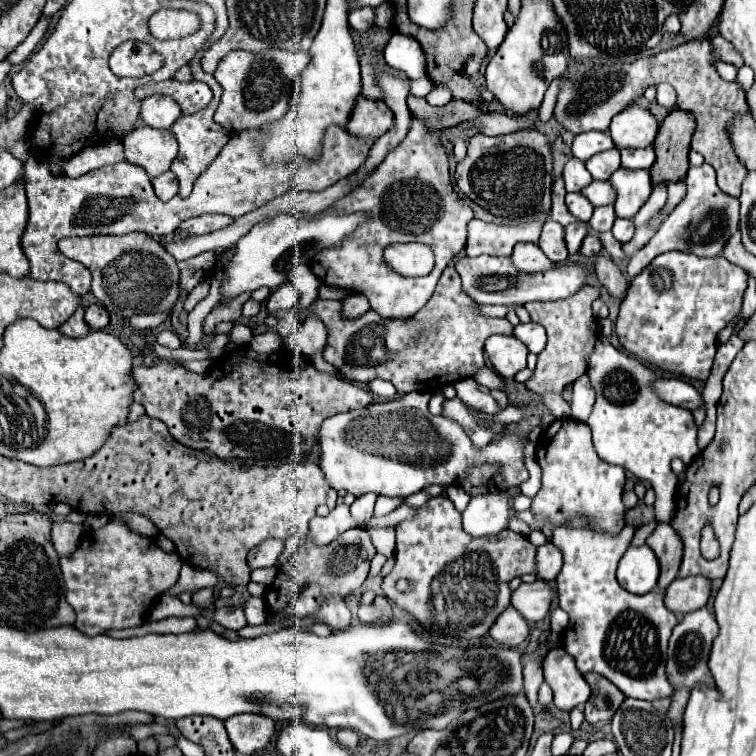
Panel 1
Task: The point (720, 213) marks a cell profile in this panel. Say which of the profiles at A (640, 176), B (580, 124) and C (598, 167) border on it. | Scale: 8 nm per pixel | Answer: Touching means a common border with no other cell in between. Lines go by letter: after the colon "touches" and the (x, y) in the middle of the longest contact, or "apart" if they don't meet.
A: apart
B: touches (716, 181)
C: apart

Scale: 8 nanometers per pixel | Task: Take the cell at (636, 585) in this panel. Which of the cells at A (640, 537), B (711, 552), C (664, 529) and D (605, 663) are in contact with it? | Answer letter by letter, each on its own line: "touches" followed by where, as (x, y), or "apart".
A: touches (637, 546)
B: apart
C: touches (658, 563)
D: touches (621, 585)

